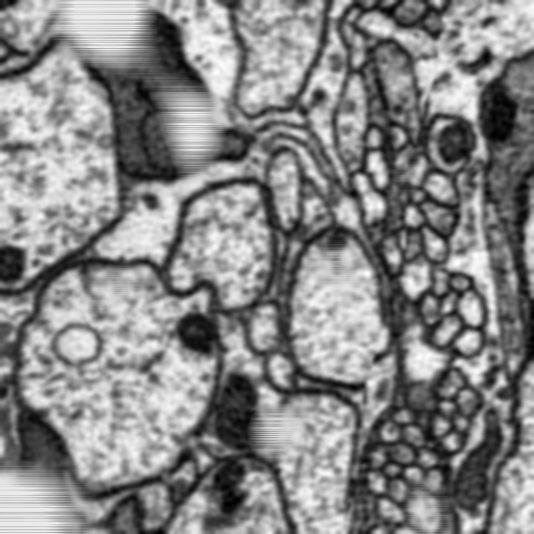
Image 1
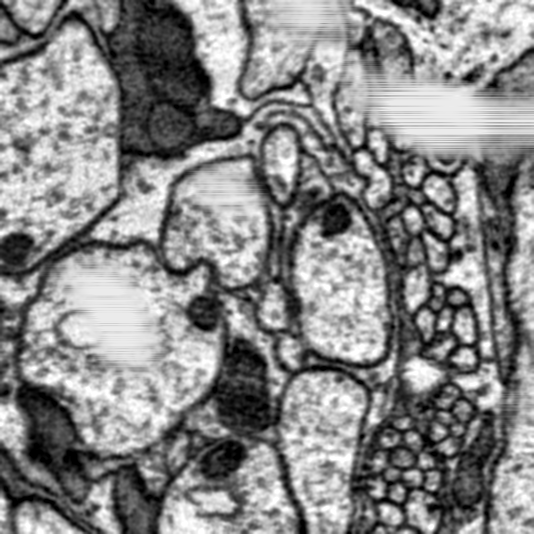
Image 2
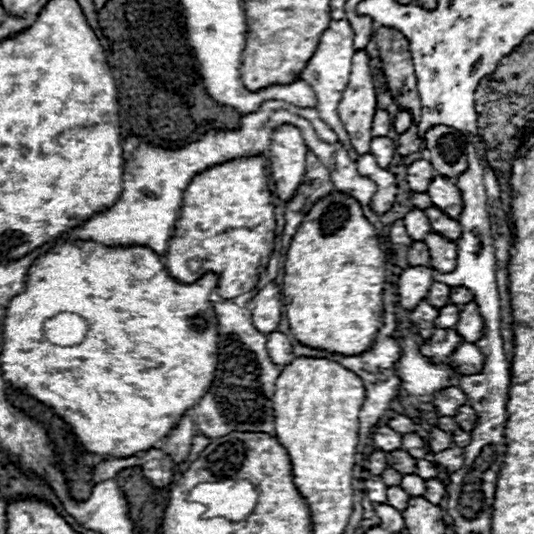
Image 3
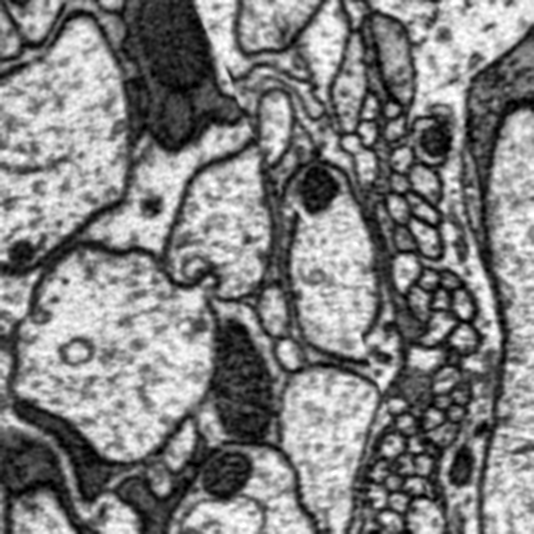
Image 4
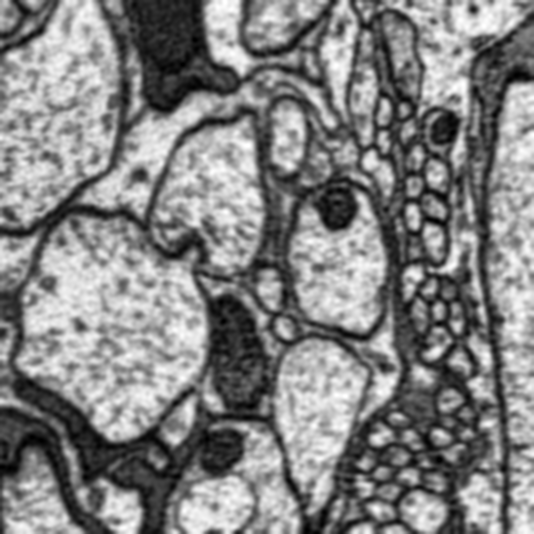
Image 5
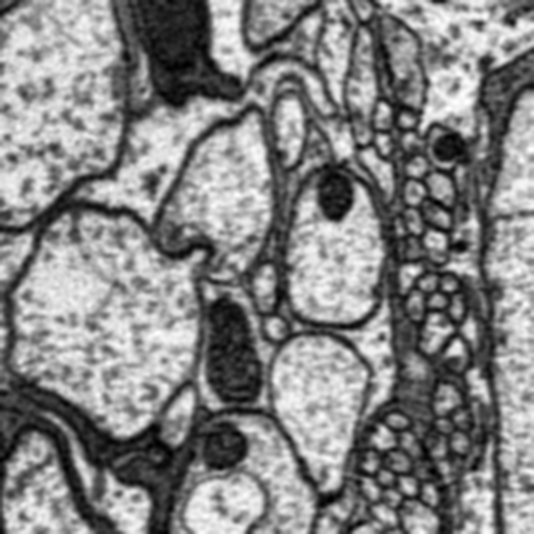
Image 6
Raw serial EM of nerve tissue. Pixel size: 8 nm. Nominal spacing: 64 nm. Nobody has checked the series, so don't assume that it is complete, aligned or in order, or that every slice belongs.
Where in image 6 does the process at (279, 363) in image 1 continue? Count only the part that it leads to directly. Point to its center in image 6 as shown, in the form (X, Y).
(277, 329)

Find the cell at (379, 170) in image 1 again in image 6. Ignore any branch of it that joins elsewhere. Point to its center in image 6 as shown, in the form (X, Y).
(384, 142)

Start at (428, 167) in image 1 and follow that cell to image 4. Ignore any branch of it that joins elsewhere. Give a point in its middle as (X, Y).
(402, 158)

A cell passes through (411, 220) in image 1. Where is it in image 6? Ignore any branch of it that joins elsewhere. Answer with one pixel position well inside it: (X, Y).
(414, 218)

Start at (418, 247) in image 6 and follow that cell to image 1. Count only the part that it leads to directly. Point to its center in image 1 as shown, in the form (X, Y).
(414, 247)

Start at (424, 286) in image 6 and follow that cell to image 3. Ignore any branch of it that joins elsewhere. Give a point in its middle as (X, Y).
(439, 298)

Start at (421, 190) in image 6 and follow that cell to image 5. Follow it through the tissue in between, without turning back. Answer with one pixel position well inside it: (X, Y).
(415, 187)

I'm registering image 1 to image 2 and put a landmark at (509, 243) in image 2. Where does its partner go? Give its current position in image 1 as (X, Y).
(510, 232)

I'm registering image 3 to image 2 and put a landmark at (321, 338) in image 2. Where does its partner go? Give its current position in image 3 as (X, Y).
(308, 337)

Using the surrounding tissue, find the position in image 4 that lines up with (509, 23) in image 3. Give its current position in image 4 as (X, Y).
(514, 23)

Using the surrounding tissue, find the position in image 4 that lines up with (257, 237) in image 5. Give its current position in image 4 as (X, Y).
(262, 250)

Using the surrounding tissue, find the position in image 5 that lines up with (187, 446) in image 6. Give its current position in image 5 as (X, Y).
(185, 444)

